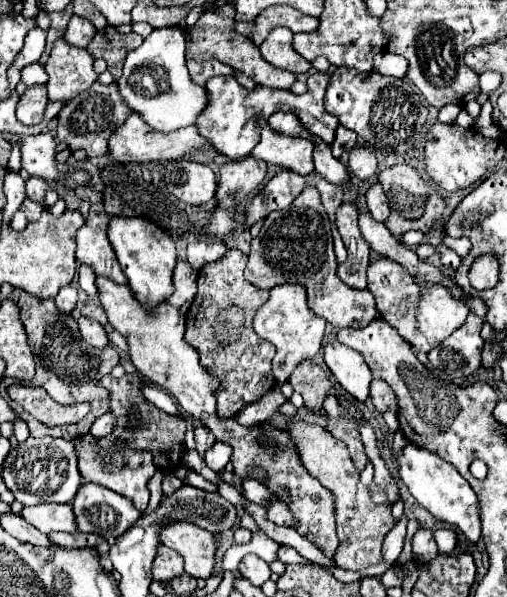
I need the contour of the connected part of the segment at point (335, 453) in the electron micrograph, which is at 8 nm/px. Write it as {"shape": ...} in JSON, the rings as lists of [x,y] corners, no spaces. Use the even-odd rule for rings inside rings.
{"shape":[[[293,421],[289,427],[289,433],[297,439],[297,447],[301,449],[301,461],[305,463],[305,469],[319,479],[321,485],[325,485],[335,495],[335,517],[337,517],[337,533],[341,539],[341,547],[337,549],[335,563],[341,569],[347,571],[363,571],[371,565],[377,565],[383,561],[381,545],[385,535],[395,527],[395,519],[391,515],[391,503],[377,505],[371,499],[371,489],[359,481],[359,471],[355,469],[347,445],[333,435],[329,435],[327,429],[305,423],[305,421]]]}

